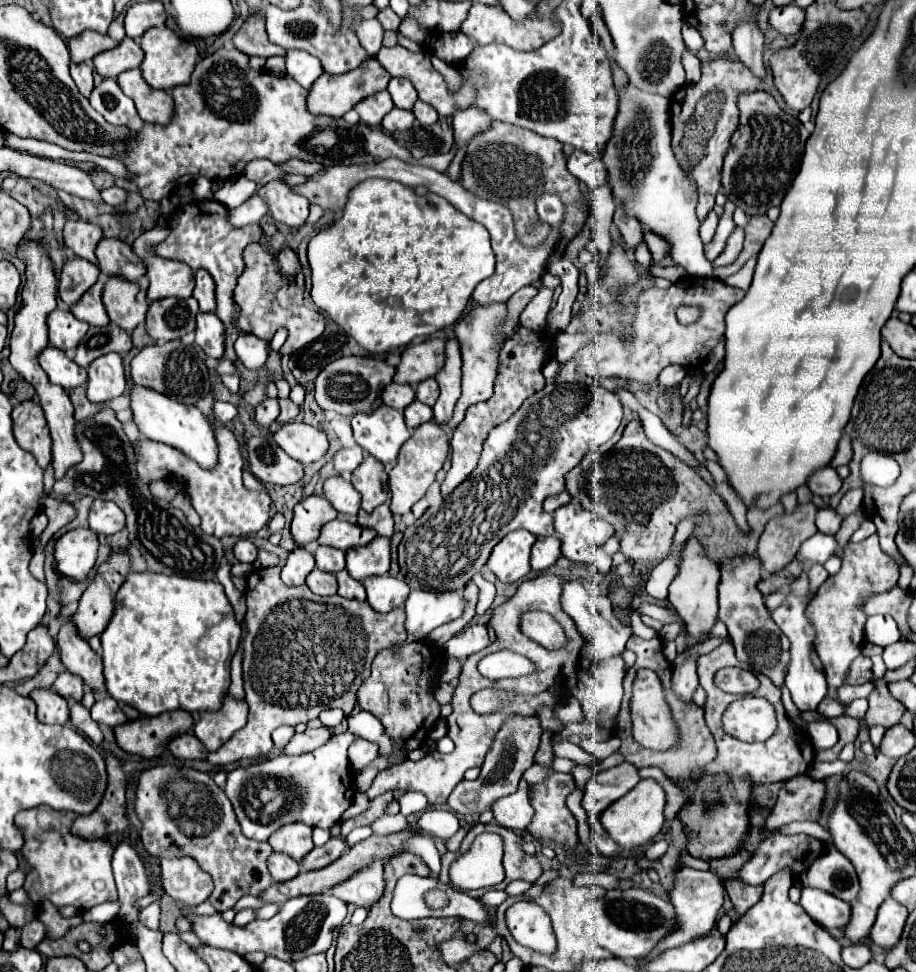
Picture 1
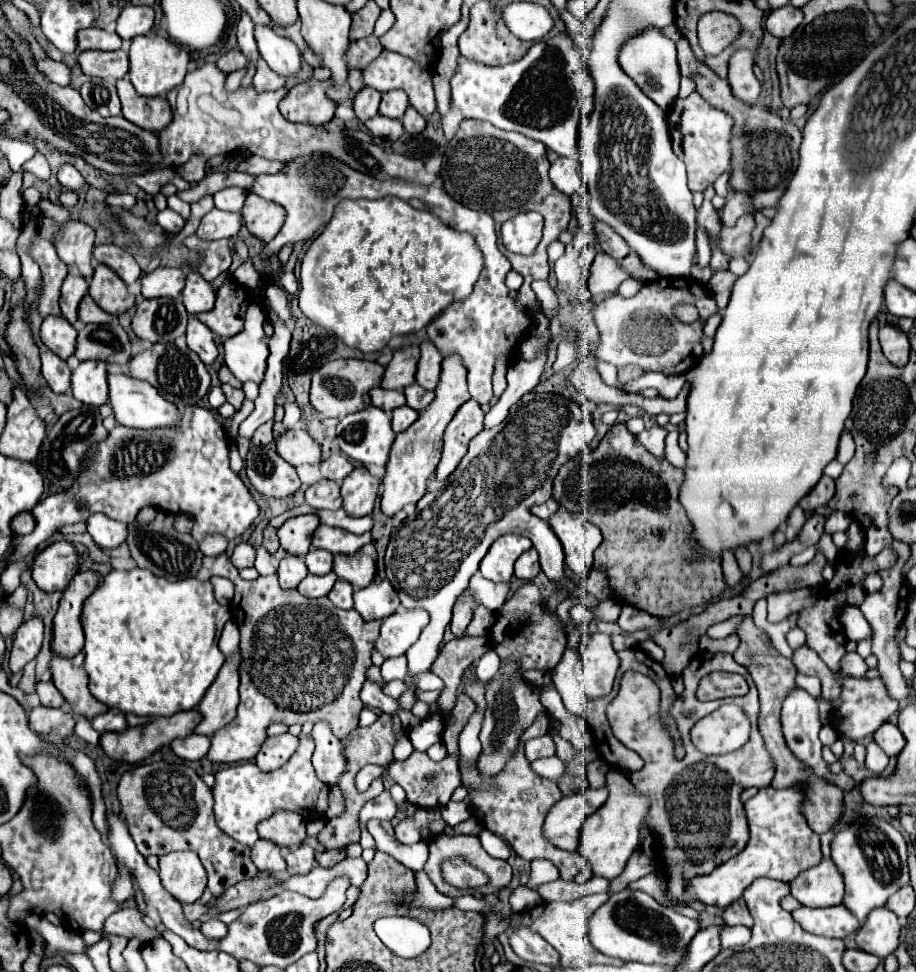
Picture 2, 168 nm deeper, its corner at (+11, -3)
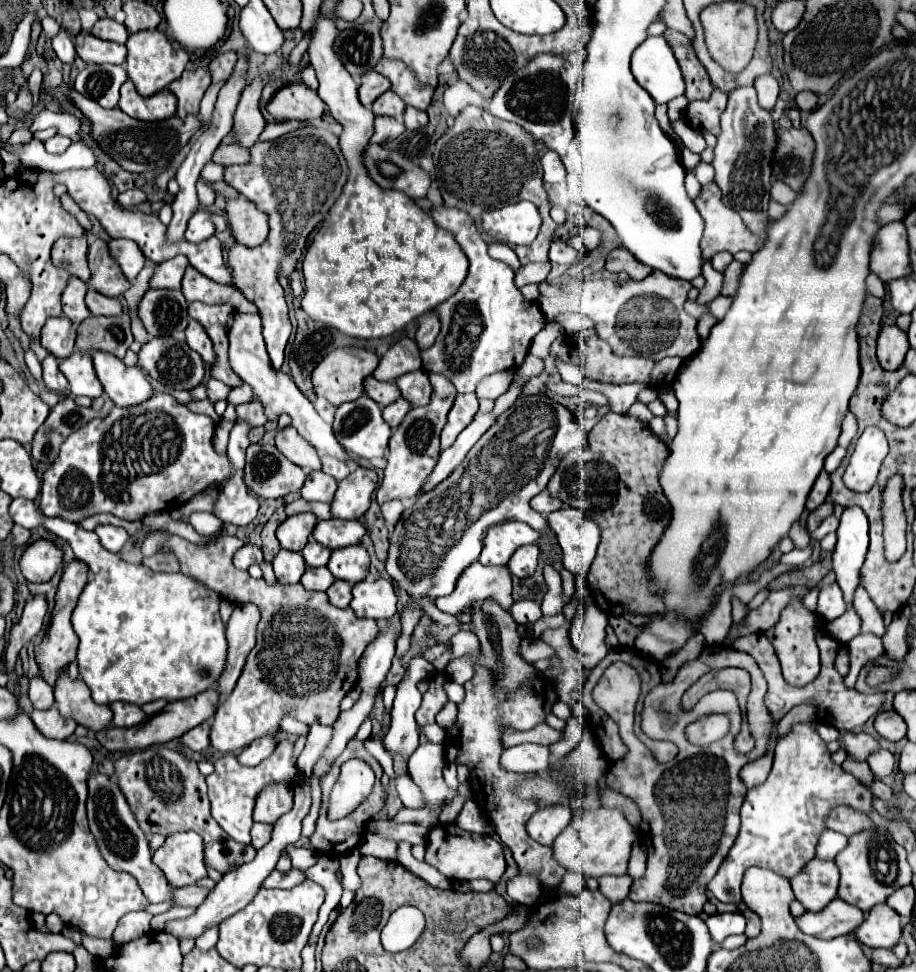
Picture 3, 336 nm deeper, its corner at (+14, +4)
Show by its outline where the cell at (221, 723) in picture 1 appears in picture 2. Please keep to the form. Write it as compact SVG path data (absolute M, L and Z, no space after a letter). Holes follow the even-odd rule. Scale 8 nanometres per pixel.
M235 654L233 658L229 658L215 684L211 684L211 688L207 690L207 696L203 696L201 704L197 706L199 714L201 714L201 722L195 728L195 734L203 734L207 738L211 738L219 728L231 724L237 716L237 704L239 704L239 666L241 656Z

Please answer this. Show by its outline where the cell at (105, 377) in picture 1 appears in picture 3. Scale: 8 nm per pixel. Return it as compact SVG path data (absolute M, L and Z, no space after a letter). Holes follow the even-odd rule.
M72 353L70 357L60 361L58 369L68 379L72 395L86 395L90 399L102 395L102 385L94 373L92 357L88 353Z

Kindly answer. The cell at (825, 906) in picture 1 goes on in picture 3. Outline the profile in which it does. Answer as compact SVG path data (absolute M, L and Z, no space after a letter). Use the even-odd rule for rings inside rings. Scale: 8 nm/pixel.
M836 897L822 911L818 913L808 911L802 917L798 917L796 925L804 933L816 939L834 939L834 937L852 933L862 921L864 921L864 913L858 907L844 903L842 899Z

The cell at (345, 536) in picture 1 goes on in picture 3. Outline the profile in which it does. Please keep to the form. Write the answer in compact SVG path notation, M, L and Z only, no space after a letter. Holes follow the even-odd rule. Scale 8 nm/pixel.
M328 519L318 521L314 529L314 539L330 549L340 549L348 545L358 545L364 537L366 529L360 521L344 521L344 519Z

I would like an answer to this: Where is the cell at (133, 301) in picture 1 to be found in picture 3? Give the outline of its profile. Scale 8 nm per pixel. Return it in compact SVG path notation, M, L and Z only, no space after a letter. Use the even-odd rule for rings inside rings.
M96 239L90 245L88 263L90 263L90 271L92 271L90 285L96 291L100 291L108 297L120 297L124 291L130 289L130 283L126 281L120 265L110 255L110 249L108 249L106 241Z

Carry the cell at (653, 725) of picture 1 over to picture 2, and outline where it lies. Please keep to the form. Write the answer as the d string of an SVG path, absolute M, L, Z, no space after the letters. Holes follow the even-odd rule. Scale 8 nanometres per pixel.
M701 654L695 656L683 670L681 678L685 690L671 706L671 714L677 720L687 752L683 764L675 758L673 736L659 716L659 688L649 676L643 676L639 672L625 672L619 682L617 698L607 706L607 718L615 738L619 738L627 748L635 750L645 760L643 768L659 768L659 772L633 772L631 784L637 792L649 796L651 800L647 824L653 826L661 836L661 860L681 862L685 880L699 874L709 874L713 868L731 860L747 846L749 828L739 794L751 786L767 788L775 776L775 762L771 760L771 754L767 754L763 736L757 726L759 698L757 688L751 680L749 694L745 694L743 698L735 698L735 704L739 704L741 708L749 708L751 714L753 730L749 742L725 756L703 756L703 752L699 752L699 748L691 744L691 728L699 722L699 718L713 712L713 702L699 702L695 696L699 680L705 674L713 672L713 666L721 666L721 670L737 674L741 674L743 668L733 660L731 654Z

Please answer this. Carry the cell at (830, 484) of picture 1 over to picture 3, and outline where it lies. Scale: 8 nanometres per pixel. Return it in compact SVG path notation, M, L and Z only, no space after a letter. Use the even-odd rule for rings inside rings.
M822 471L818 475L818 479L816 479L812 491L810 491L810 495L808 495L805 505L806 509L812 511L818 505L822 505L826 501L826 497L828 497L828 491L830 491L830 475L826 471Z

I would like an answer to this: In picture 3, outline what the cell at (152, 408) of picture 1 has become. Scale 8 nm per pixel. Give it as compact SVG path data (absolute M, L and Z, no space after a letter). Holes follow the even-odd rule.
M90 351L90 355L104 393L118 407L138 405L152 395L152 385L140 367L128 367L116 355L104 351Z

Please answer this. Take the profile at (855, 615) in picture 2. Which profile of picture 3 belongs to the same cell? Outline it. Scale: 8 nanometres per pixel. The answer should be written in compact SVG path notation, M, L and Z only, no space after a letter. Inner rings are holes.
M836 583L822 587L820 595L818 595L818 607L816 613L824 619L824 621L834 621L836 617L840 617L846 611L846 603L842 599L840 587Z

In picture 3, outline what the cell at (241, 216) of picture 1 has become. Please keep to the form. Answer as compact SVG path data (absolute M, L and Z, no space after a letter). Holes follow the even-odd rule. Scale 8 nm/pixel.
M196 211L192 215L192 219L188 221L188 229L184 233L186 241L198 243L198 241L206 241L208 237L214 235L214 223L210 221L210 213L208 211Z

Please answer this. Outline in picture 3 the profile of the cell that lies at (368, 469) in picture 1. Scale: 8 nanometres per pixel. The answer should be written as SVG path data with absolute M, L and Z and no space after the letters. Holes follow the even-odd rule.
M364 467L352 471L346 479L338 483L338 491L334 495L334 501L330 503L332 517L360 519L370 507L370 497L376 489L376 483L376 471Z

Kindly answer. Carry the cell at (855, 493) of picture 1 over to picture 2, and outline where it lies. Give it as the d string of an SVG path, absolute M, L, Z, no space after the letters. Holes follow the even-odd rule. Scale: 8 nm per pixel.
M835 510L827 516L827 522L825 522L825 532L833 534L833 532L839 532L839 530L847 530L851 526L851 518L841 512L841 510Z

